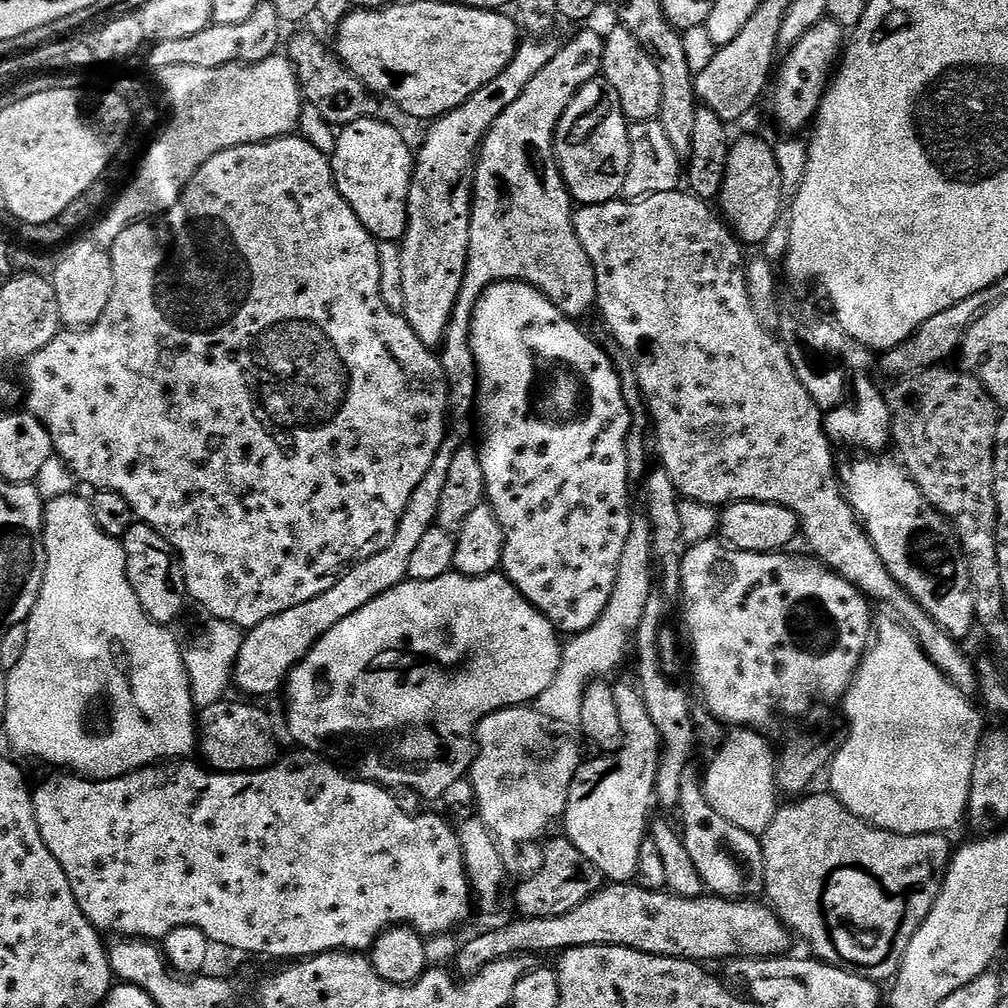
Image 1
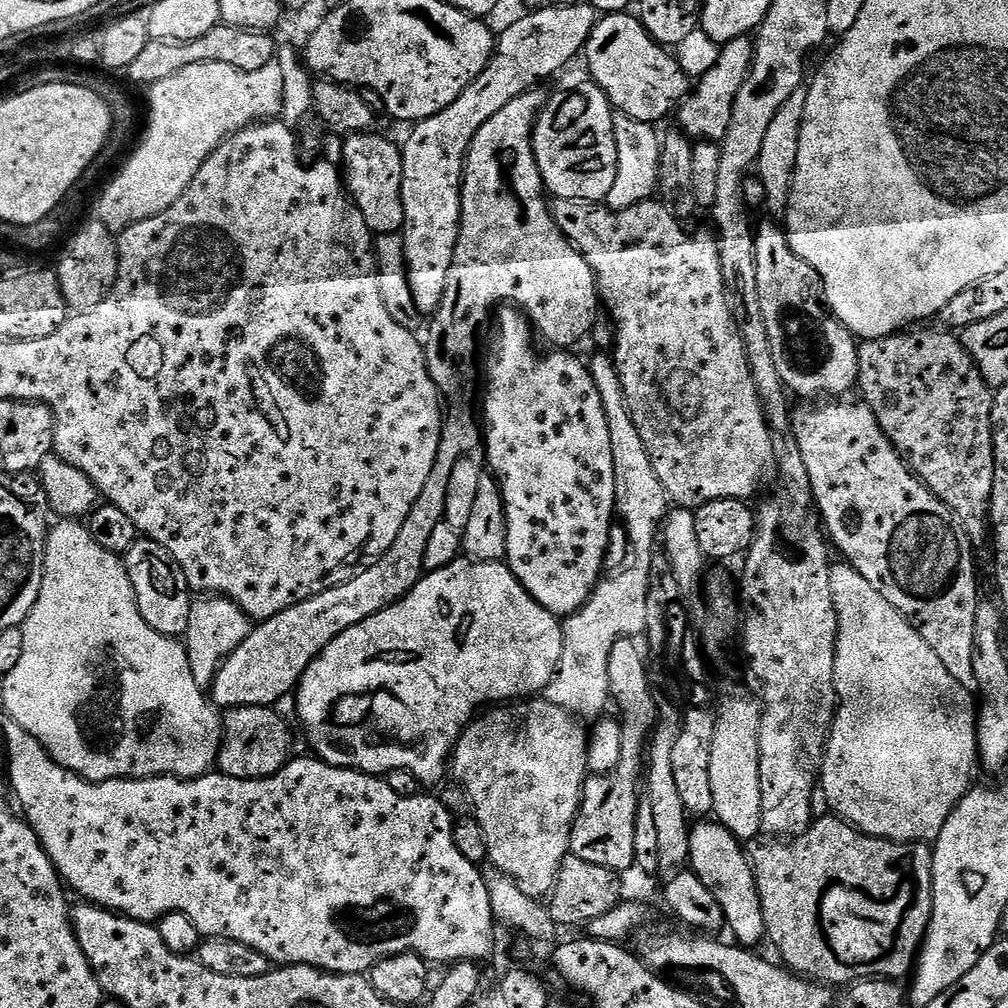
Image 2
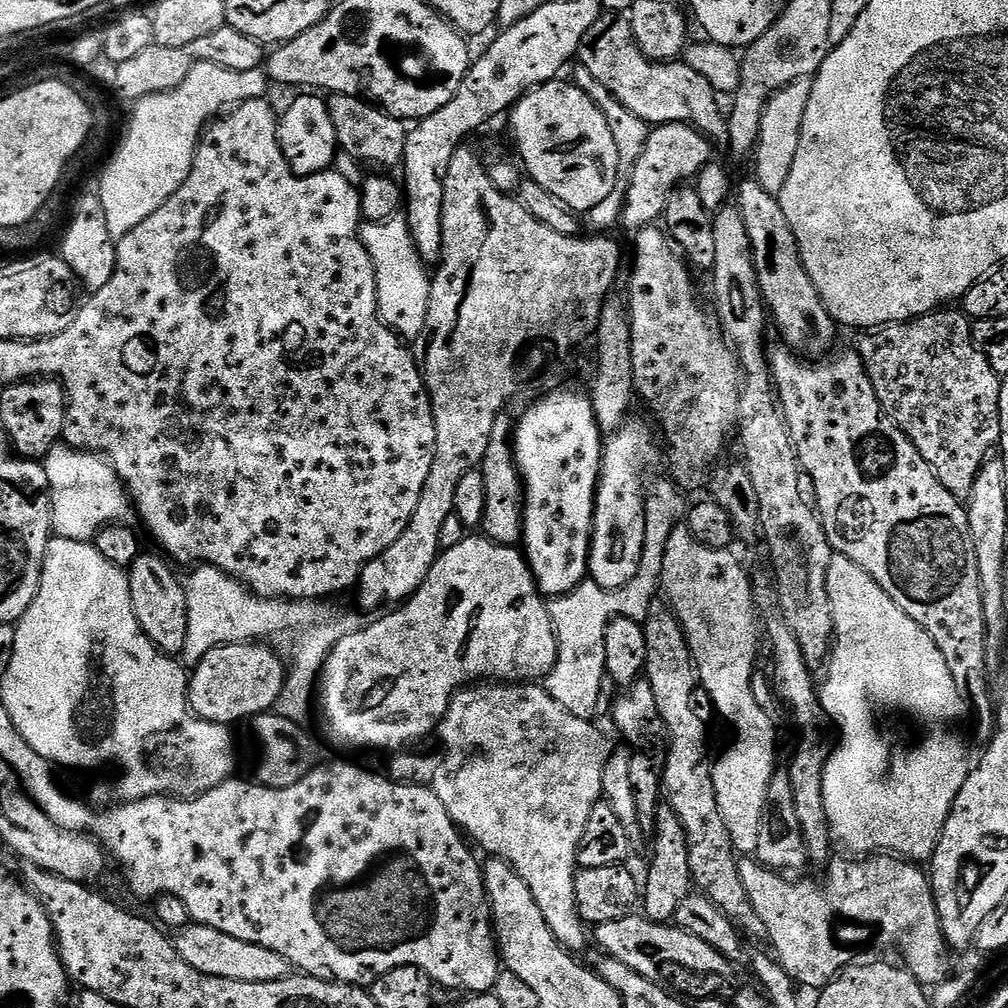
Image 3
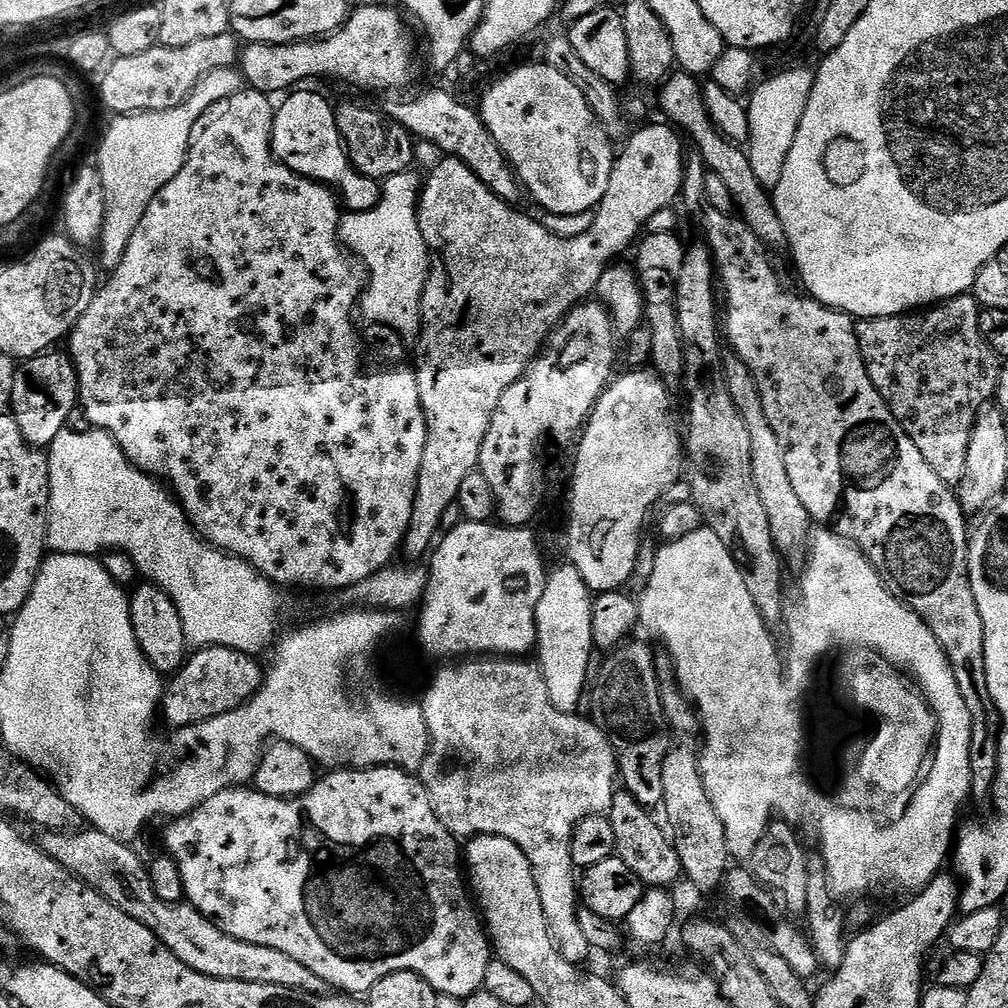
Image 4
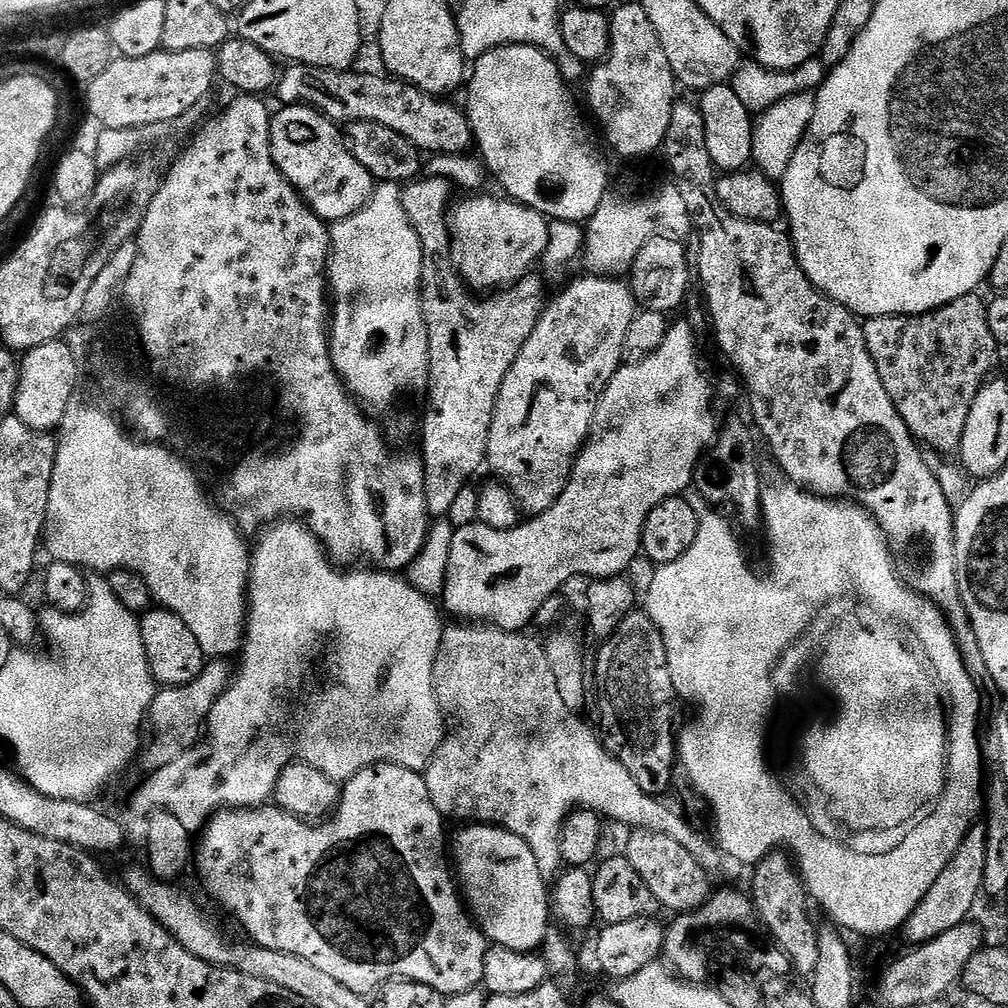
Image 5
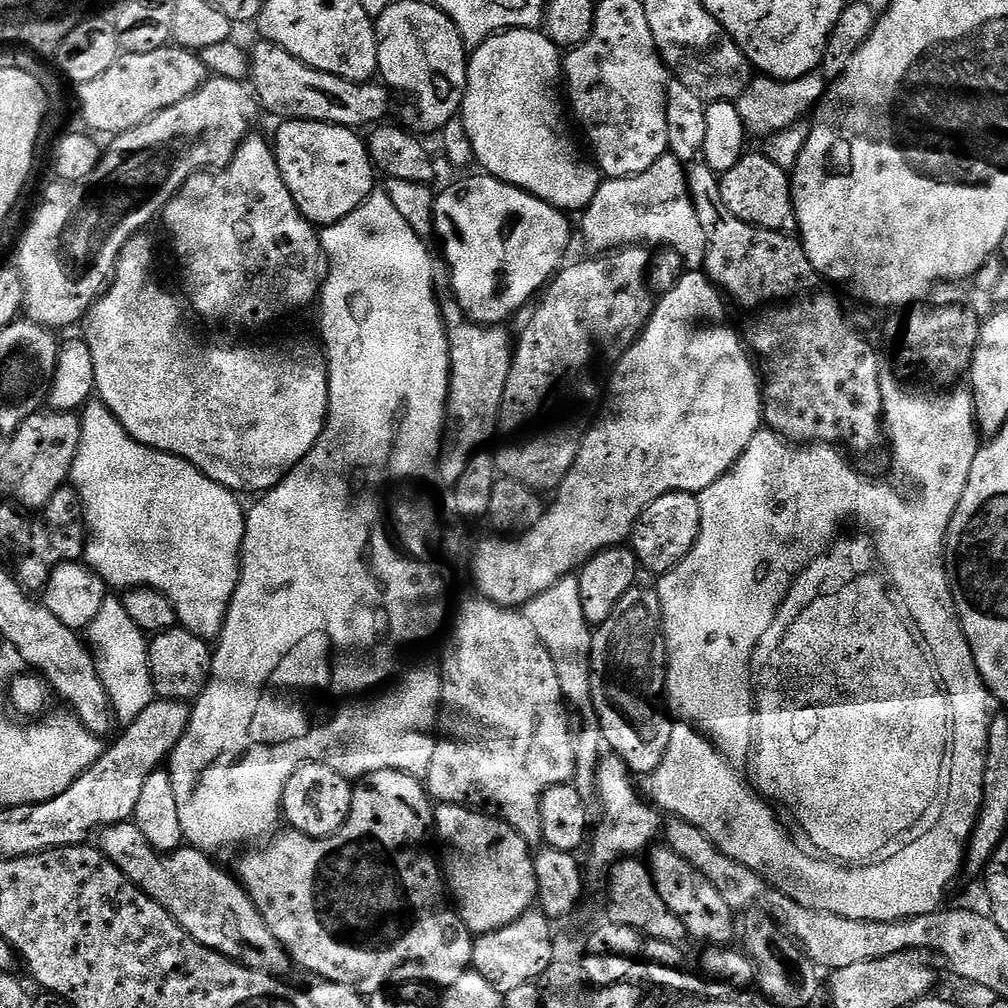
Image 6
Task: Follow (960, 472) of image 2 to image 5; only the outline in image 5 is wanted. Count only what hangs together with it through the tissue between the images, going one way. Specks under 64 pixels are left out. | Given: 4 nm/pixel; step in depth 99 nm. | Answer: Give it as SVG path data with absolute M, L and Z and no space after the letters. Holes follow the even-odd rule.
M980 294L963 296L933 312L917 316L869 316L863 321L864 337L870 358L906 426L923 445L938 451L955 453L960 446L966 417L981 385L995 372L996 359L1002 352L988 321L988 304Z

